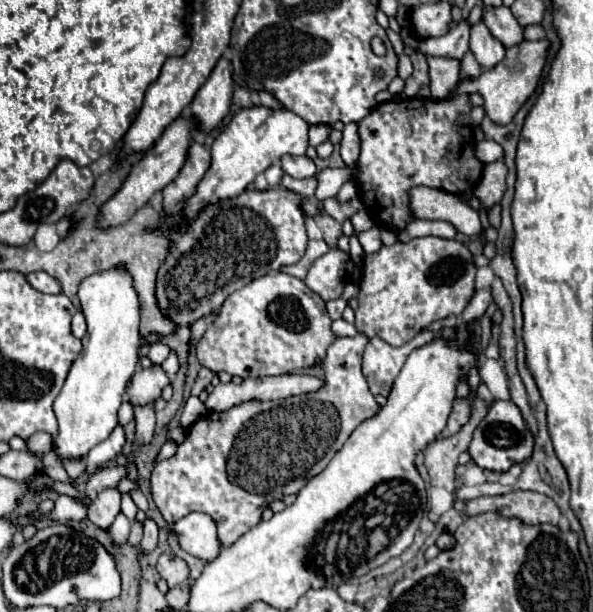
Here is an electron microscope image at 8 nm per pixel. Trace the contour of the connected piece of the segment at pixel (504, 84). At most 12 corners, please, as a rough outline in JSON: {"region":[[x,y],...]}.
{"region":[[548,40],[520,42],[457,94],[510,124],[538,86]]}

